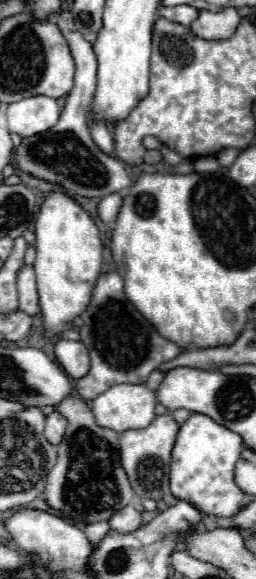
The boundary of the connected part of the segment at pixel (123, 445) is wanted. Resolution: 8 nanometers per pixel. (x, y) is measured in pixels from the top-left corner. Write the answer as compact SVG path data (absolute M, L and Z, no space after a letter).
M172 413L158 415L148 427L124 431L120 435L120 457L122 467L136 491L138 497L144 499L162 499L164 493L168 493L168 469L170 469L170 453L176 441L180 425L174 421Z

